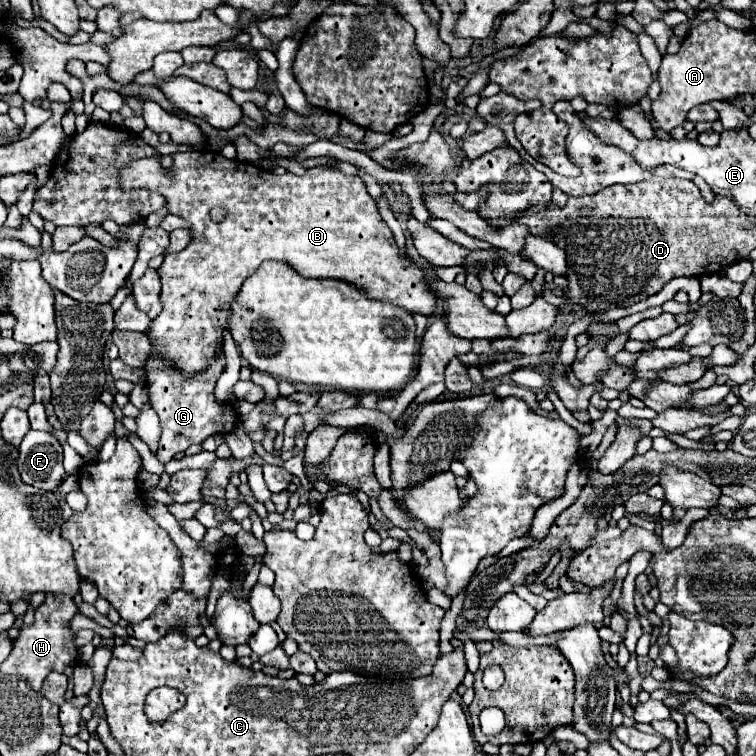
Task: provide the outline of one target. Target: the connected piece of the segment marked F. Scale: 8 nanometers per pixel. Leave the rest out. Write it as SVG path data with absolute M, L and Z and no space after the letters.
M29 430L19 446L17 468L23 482L55 492L65 476L59 442L49 432Z

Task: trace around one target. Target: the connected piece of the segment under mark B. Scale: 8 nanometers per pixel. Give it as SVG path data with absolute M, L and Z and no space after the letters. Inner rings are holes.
M211 150L173 154L171 170L175 176L165 176L161 158L135 160L121 172L121 186L125 190L147 188L163 194L167 198L169 212L185 218L193 226L189 246L177 254L167 254L163 264L159 266L159 278L163 284L163 312L151 322L147 330L149 340L155 340L155 344L151 342L153 350L179 364L177 368L181 370L181 374L199 374L213 360L217 348L223 344L221 332L223 328L227 328L229 320L229 310L225 308L231 304L231 300L235 300L243 280L251 276L265 260L287 262L305 278L343 280L359 288L363 294L397 304L411 314L431 316L435 312L437 298L431 286L427 286L427 268L415 264L407 254L405 258L399 254L393 232L381 220L375 200L369 196L359 176L345 176L337 168L329 166L311 168L303 176L291 172L277 176L257 164L227 160L219 152ZM217 206L227 208L227 216L219 224L211 222L209 216L209 212Z

